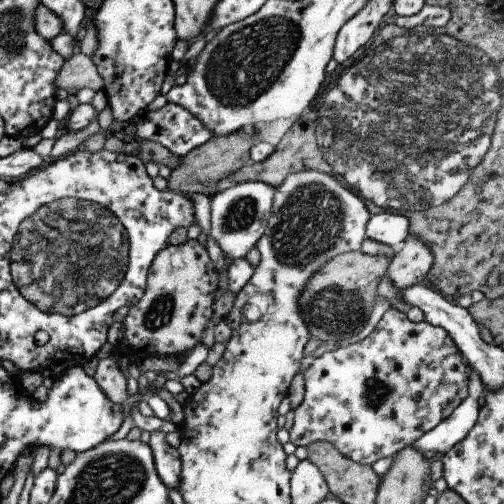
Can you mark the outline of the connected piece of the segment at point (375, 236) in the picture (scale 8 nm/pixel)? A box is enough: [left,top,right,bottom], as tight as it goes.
[366,213,410,252]

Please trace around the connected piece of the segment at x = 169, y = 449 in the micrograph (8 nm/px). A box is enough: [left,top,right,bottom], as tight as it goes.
[150,431,181,490]

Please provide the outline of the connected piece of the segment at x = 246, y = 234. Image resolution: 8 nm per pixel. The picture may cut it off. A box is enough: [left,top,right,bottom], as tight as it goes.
[209,181,275,262]

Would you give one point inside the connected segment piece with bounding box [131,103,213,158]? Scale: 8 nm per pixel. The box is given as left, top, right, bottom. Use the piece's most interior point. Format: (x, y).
(174, 127)

